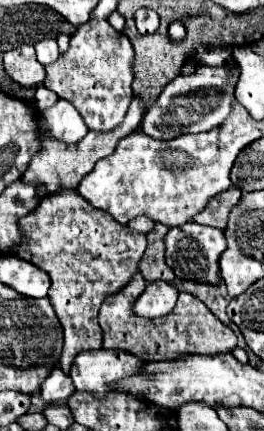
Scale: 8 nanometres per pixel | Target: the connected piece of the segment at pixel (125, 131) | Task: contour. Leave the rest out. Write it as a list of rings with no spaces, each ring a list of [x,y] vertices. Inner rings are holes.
[[[134,95],[132,107],[128,109],[122,125],[118,125],[116,129],[112,129],[108,133],[88,131],[88,135],[80,143],[76,143],[74,147],[70,147],[64,141],[58,141],[54,137],[44,137],[40,153],[30,159],[30,165],[28,165],[28,169],[22,177],[26,177],[26,181],[42,181],[42,185],[48,185],[46,193],[54,193],[54,191],[60,191],[60,189],[74,189],[78,179],[82,179],[86,173],[90,173],[98,159],[112,155],[118,141],[138,129],[140,121],[142,121],[142,115],[144,115],[144,101],[138,95]]]

